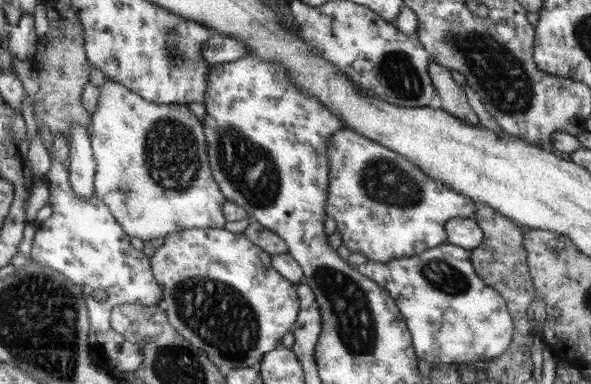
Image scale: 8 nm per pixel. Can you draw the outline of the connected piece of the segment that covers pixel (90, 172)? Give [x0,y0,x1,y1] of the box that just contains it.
[69,124,96,200]

